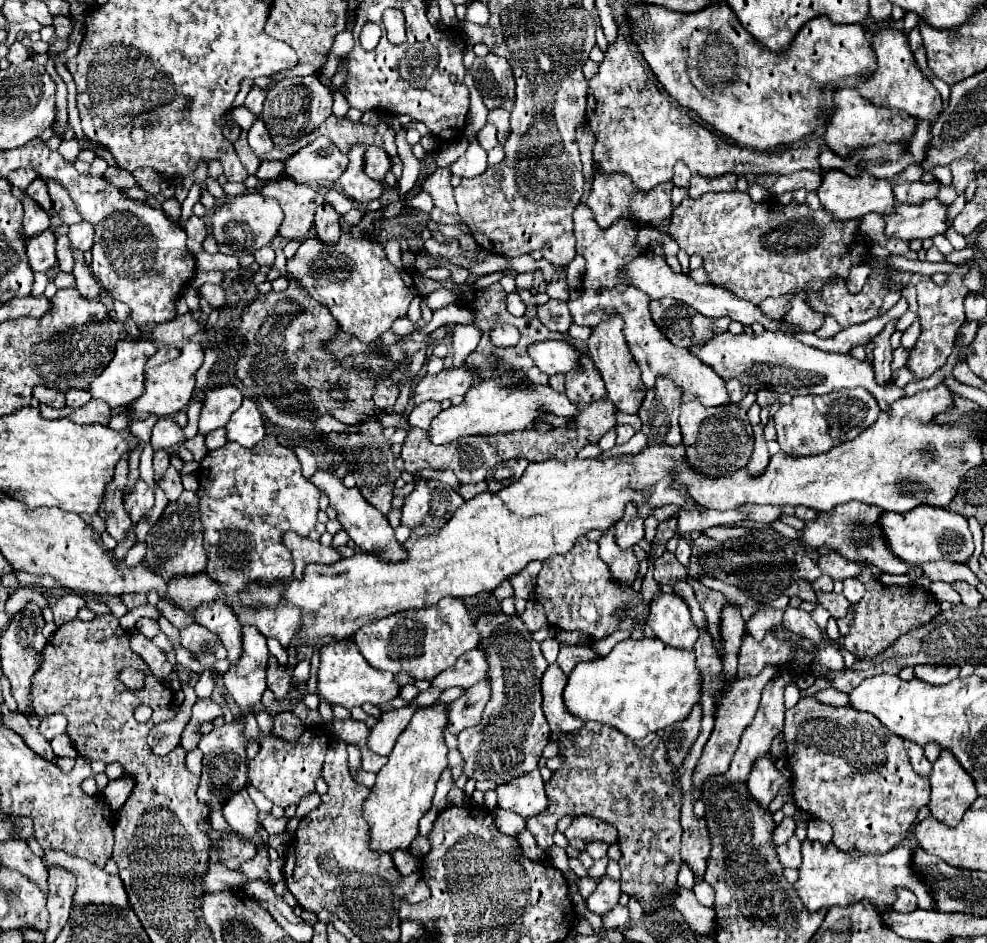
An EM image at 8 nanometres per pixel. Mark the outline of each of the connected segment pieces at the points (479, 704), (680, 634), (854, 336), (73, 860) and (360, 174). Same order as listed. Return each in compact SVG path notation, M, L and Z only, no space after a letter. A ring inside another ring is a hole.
M481 680L477 686L471 686L461 698L449 704L449 726L451 734L459 734L461 730L475 726L481 722L483 708L489 700L489 680Z
M659 594L653 602L653 614L649 616L649 626L655 636L681 650L693 650L699 628L693 624L687 602L677 594Z
M901 298L891 310L887 310L885 314L873 318L871 322L865 322L865 324L859 324L859 326L851 326L851 328L845 328L841 330L839 334L835 334L833 338L829 340L823 340L823 338L817 338L815 334L795 334L791 338L803 342L803 344L809 344L809 346L815 346L823 352L835 352L835 354L849 354L851 348L855 346L867 346L869 340L873 340L883 328L885 324L889 324L889 320L897 320L899 316L903 316L907 310L907 300Z
M49 850L43 856L45 866L57 864L71 870L77 876L77 890L73 894L73 906L83 908L89 904L115 906L121 910L131 910L127 892L119 876L107 876L107 872L83 858L69 856L61 850Z
M353 144L349 148L349 152L347 152L349 166L339 178L345 194L351 200L357 200L363 204L373 200L373 198L379 198L383 192L383 184L377 180L371 180L365 174L365 158L363 158L365 150L367 150L367 144Z

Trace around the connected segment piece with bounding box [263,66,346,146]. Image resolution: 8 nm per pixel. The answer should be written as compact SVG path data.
M339 66L336 74L331 79L331 84L323 84L317 76L295 76L285 78L271 86L267 92L265 108L263 108L263 122L267 126L267 132L271 140L277 146L293 144L307 134L311 134L315 128L319 128L331 114L333 114L333 89L338 90L345 80L345 68Z

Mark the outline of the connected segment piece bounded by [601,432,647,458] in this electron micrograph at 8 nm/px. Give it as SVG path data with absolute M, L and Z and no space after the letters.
M636 432L635 435L625 445L615 445L609 451L603 451L601 457L608 458L623 454L637 454L647 445L647 437L642 432Z

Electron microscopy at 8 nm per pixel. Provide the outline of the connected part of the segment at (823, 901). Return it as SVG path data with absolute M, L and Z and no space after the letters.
M805 840L803 842L803 862L799 866L799 878L793 884L797 896L809 912L817 912L821 908L831 906L849 906L859 900L871 900L877 906L891 906L895 902L895 888L907 888L917 896L919 908L933 908L933 898L929 888L921 882L921 878L911 868L913 846L899 844L891 852L881 856L857 856L837 850L833 844L823 846L819 842Z

